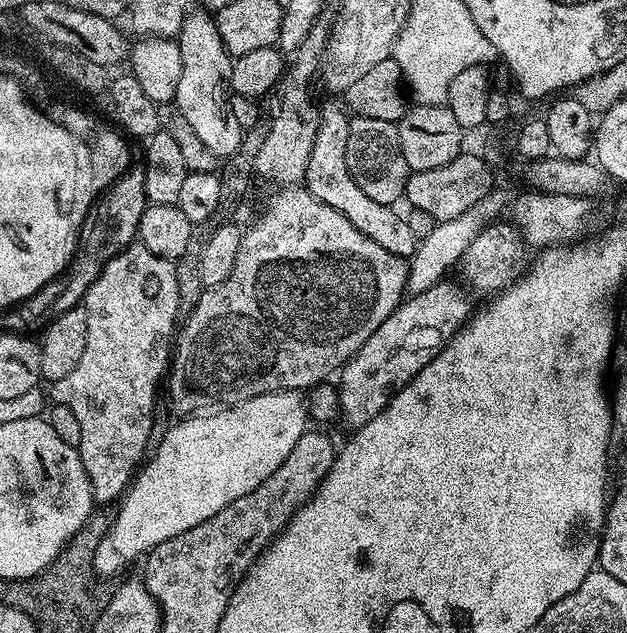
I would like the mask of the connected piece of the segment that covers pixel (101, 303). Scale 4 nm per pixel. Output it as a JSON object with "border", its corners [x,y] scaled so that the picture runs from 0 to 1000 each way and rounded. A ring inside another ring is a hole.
{"border":[[[211,381],[203,390],[204,385],[187,397],[182,408],[161,428],[152,430],[150,439],[139,449],[140,461],[131,474],[131,483],[140,493],[137,551],[124,577],[118,577],[105,596],[80,607],[81,635],[97,637],[105,640],[105,646],[113,646],[124,673],[131,676],[131,697],[124,711],[137,754],[144,754],[147,787],[155,796],[183,796],[196,784],[211,768],[211,758],[238,711],[236,694],[244,692],[242,654],[249,649],[249,616],[254,611],[257,616],[258,600],[278,561],[278,524],[290,490],[279,414],[252,406],[252,400],[239,400],[239,393],[233,393],[222,381]]]}

